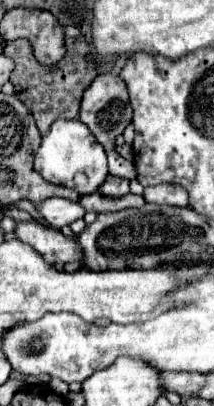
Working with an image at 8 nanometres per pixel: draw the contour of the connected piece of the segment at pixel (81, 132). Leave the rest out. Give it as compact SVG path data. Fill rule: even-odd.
M57 119L51 125L49 135L43 137L41 147L35 155L35 169L43 175L43 179L65 185L69 189L77 189L81 195L95 193L109 173L103 145L79 119L71 119L71 121Z

